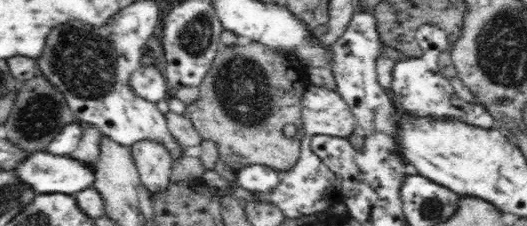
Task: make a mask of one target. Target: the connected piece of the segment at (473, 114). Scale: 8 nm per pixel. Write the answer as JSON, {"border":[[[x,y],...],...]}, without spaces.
{"border":[[[424,25],[416,31],[415,38],[417,43],[423,46],[424,54],[421,58],[403,58],[394,65],[389,91],[392,102],[402,106],[403,110],[413,111],[415,115],[452,116],[477,127],[495,127],[494,119],[483,105],[465,102],[459,98],[449,80],[438,72],[442,65],[442,54],[448,53],[450,49],[449,35],[442,28]]]}

